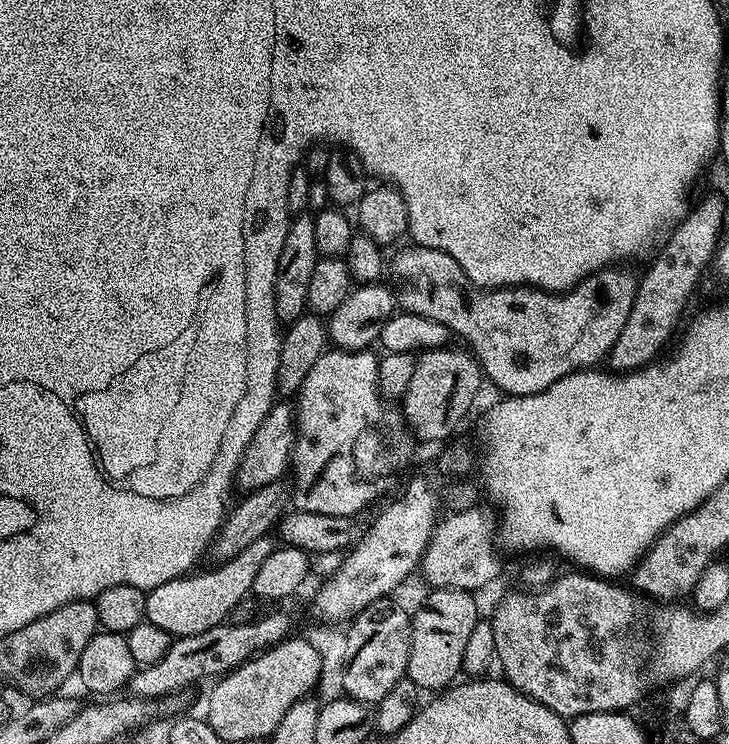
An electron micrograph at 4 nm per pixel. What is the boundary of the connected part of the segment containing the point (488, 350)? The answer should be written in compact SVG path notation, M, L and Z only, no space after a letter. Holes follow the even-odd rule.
M427 246L411 247L390 260L390 287L397 305L410 314L422 314L422 318L434 318L434 322L442 322L449 333L456 335L457 332L476 357L483 375L487 379L489 376L504 391L501 393L508 396L533 396L544 392L571 372L582 372L599 365L596 363L599 360L601 363L611 352L614 342L618 342L618 334L622 334L622 326L626 326L626 318L630 318L630 310L634 306L638 276L624 268L628 266L602 268L563 294L543 292L531 286L485 290L472 283L472 279L450 254ZM520 304L544 304L546 320L512 320L514 314L520 314Z

